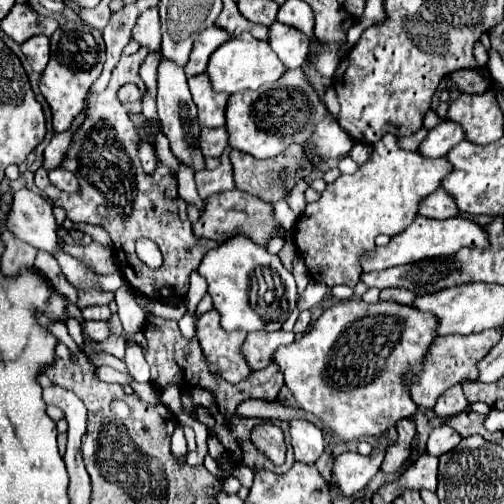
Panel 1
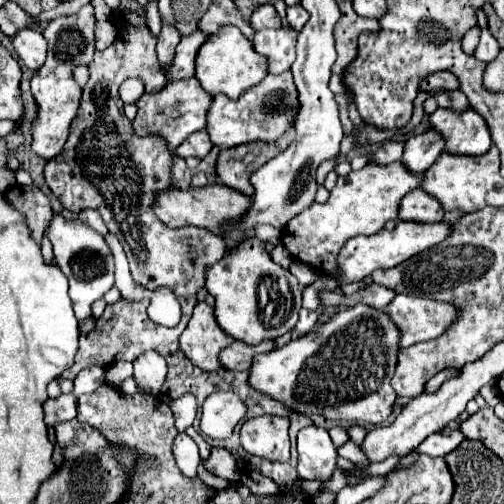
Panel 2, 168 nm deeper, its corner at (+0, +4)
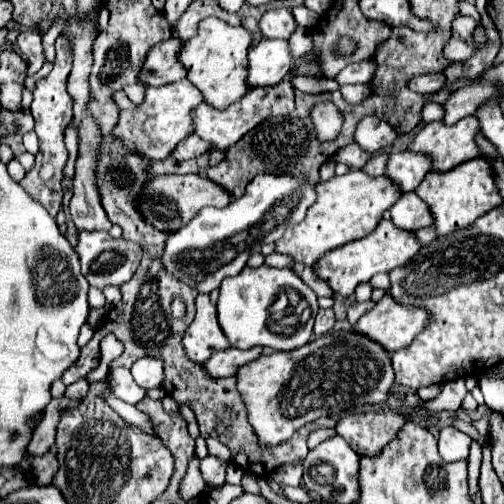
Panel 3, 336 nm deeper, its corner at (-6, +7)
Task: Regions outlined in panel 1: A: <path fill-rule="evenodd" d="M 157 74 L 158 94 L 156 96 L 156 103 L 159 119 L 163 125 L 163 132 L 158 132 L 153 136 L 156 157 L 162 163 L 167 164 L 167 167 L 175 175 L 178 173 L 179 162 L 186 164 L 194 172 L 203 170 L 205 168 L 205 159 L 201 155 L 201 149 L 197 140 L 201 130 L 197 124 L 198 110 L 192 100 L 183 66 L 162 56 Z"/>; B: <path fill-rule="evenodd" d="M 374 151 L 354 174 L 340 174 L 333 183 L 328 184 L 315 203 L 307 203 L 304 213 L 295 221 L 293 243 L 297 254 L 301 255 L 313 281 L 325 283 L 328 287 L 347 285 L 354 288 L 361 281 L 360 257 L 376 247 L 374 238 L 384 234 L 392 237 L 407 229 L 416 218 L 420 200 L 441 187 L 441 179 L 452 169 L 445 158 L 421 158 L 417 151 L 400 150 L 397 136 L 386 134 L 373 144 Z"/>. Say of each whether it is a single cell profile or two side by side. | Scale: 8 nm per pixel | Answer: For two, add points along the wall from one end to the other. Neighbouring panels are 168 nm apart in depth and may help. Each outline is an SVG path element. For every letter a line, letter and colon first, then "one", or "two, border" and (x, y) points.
A: two, border (163, 132), (171, 152), (179, 161)
B: one

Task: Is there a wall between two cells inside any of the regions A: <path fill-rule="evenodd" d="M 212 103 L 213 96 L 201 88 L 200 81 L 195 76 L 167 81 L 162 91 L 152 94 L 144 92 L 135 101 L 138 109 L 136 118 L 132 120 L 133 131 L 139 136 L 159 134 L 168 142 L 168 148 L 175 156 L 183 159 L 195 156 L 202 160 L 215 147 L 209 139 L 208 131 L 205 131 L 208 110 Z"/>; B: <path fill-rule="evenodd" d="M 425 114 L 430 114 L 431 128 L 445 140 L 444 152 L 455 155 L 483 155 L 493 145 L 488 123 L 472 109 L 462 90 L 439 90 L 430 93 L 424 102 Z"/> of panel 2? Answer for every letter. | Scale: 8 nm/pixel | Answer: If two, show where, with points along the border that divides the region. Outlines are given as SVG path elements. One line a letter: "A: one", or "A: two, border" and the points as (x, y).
A: two, border (204, 129), (192, 132), (174, 151)
B: two, border (470, 108), (458, 111), (441, 108), (434, 110), (430, 114)

